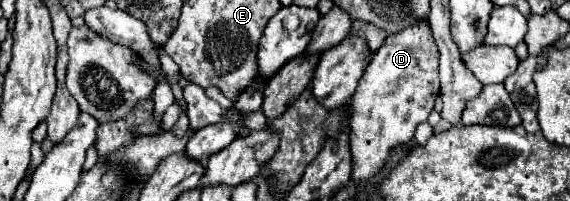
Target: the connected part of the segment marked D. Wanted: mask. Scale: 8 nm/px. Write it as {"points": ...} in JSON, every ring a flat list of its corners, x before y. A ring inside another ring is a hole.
{"points":[[418,20,408,30,390,34,384,46,372,56,358,92,352,96,350,148,354,158,352,180,366,182,386,162,396,144,410,142,420,122,428,120,438,96,438,46,430,34,430,22]]}

